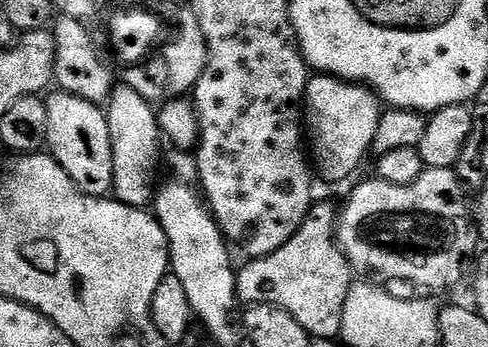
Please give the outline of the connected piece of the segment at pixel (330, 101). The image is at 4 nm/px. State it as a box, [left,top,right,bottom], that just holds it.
[303,74,382,183]

